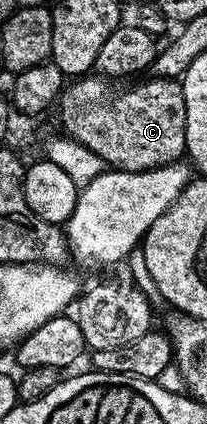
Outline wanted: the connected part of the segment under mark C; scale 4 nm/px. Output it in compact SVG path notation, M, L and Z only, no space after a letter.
M150 77L150 82L141 82L138 86L133 86L130 90L121 90L118 94L113 94L113 90L108 81L96 80L97 82L85 82L89 80L77 80L77 82L68 87L62 93L59 99L59 107L61 106L61 122L65 125L64 133L75 139L79 144L83 144L87 148L91 148L91 152L95 152L95 156L99 156L110 167L119 170L153 170L156 166L168 166L170 162L178 161L185 154L185 101L183 100L183 92L181 91L181 83L177 80L167 78Z

